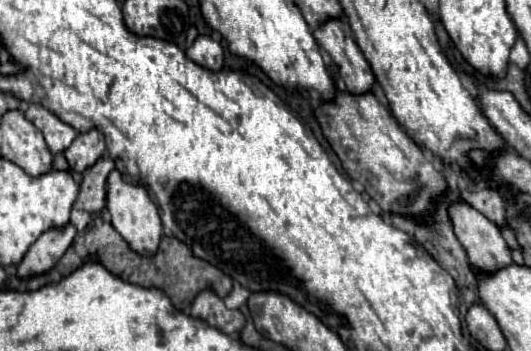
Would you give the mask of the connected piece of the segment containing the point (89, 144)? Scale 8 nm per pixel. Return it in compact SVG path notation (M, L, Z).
M90 130L86 134L78 134L74 142L64 150L64 156L70 164L70 170L82 174L102 158L104 150L106 150L104 136L98 130Z

